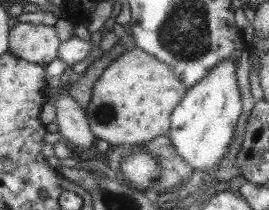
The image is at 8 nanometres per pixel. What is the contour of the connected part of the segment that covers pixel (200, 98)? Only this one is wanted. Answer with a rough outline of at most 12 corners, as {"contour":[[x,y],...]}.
{"contour":[[237,62],[186,89],[167,136],[183,162],[224,163],[239,118]]}

